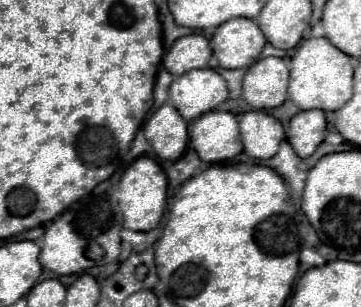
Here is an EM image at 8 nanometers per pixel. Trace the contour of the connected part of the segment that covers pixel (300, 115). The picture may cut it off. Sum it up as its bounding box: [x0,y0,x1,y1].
[286,109,326,159]

